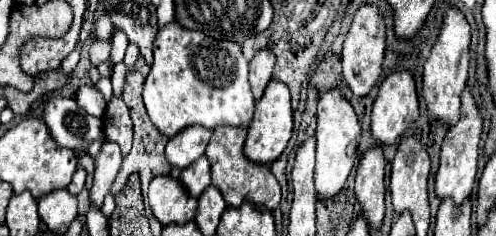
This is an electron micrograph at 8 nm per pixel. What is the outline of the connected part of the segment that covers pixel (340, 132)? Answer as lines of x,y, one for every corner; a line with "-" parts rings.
339,87
329,89
319,99
317,111
317,169
315,169
315,187
319,197
329,199
341,191
345,185
357,157
357,145
361,139
361,125
357,113
349,99
339,91

